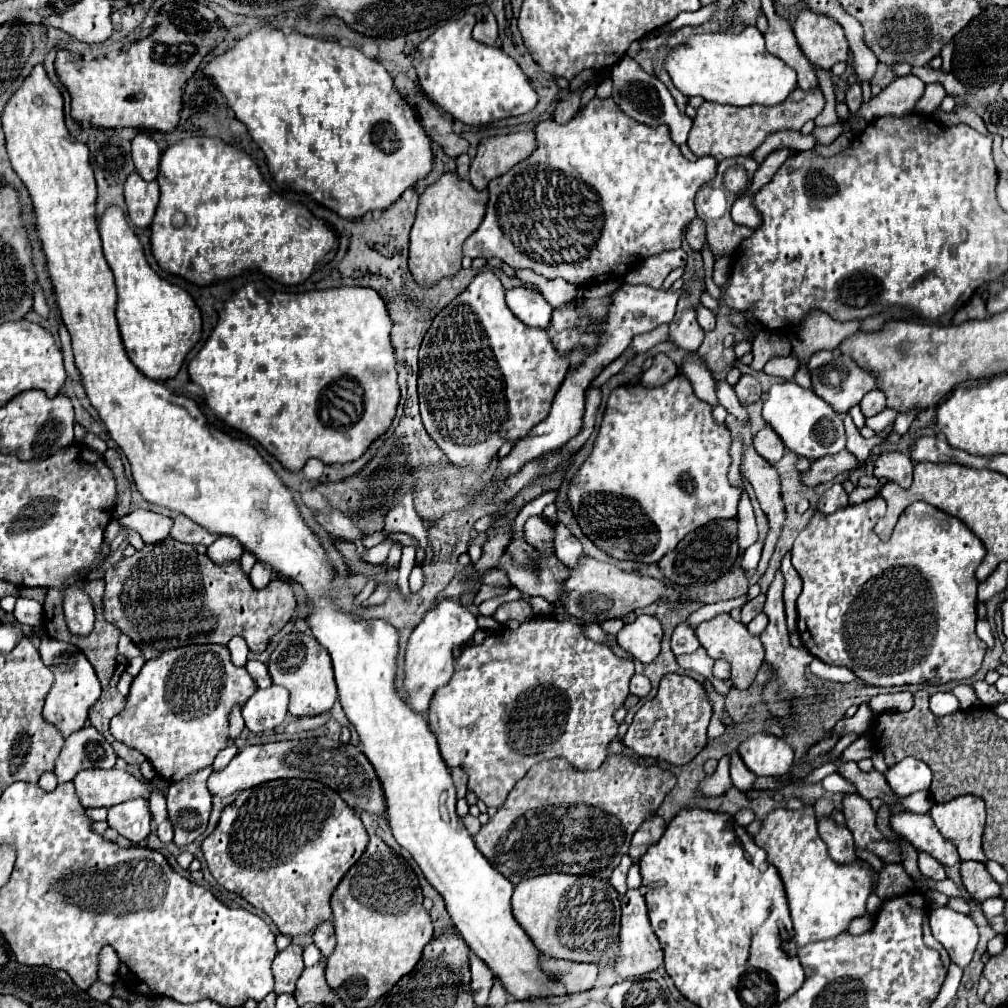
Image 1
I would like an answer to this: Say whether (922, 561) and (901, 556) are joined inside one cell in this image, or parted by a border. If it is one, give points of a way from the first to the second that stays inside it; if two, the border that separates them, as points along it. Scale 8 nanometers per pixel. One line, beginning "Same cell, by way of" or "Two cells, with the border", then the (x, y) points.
Same cell, by way of (910, 561)

